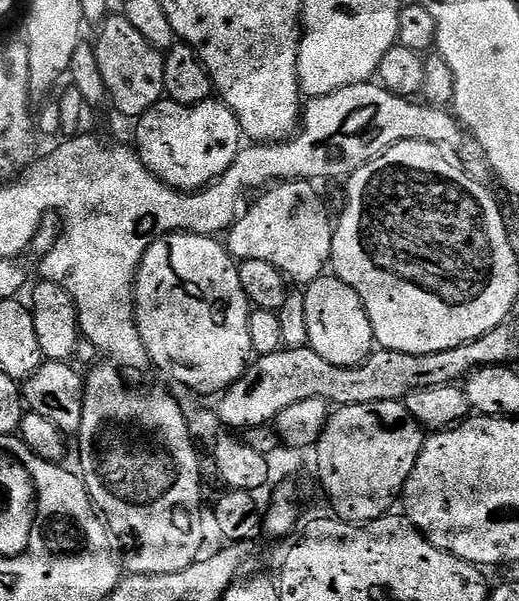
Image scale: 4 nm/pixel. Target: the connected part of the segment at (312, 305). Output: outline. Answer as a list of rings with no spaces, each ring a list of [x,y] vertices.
[[[324,275],[310,282],[303,293],[305,318],[308,324],[307,345],[337,367],[353,367],[366,361],[376,348],[373,327],[361,303],[361,295],[345,284],[340,277]]]

